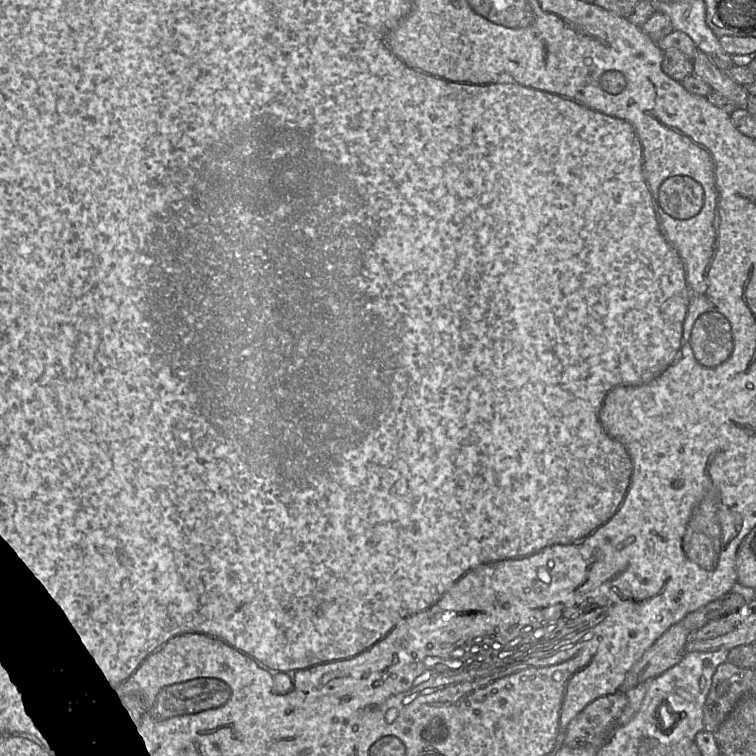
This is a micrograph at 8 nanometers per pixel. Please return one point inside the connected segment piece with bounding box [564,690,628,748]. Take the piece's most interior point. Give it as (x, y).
(598, 719)

